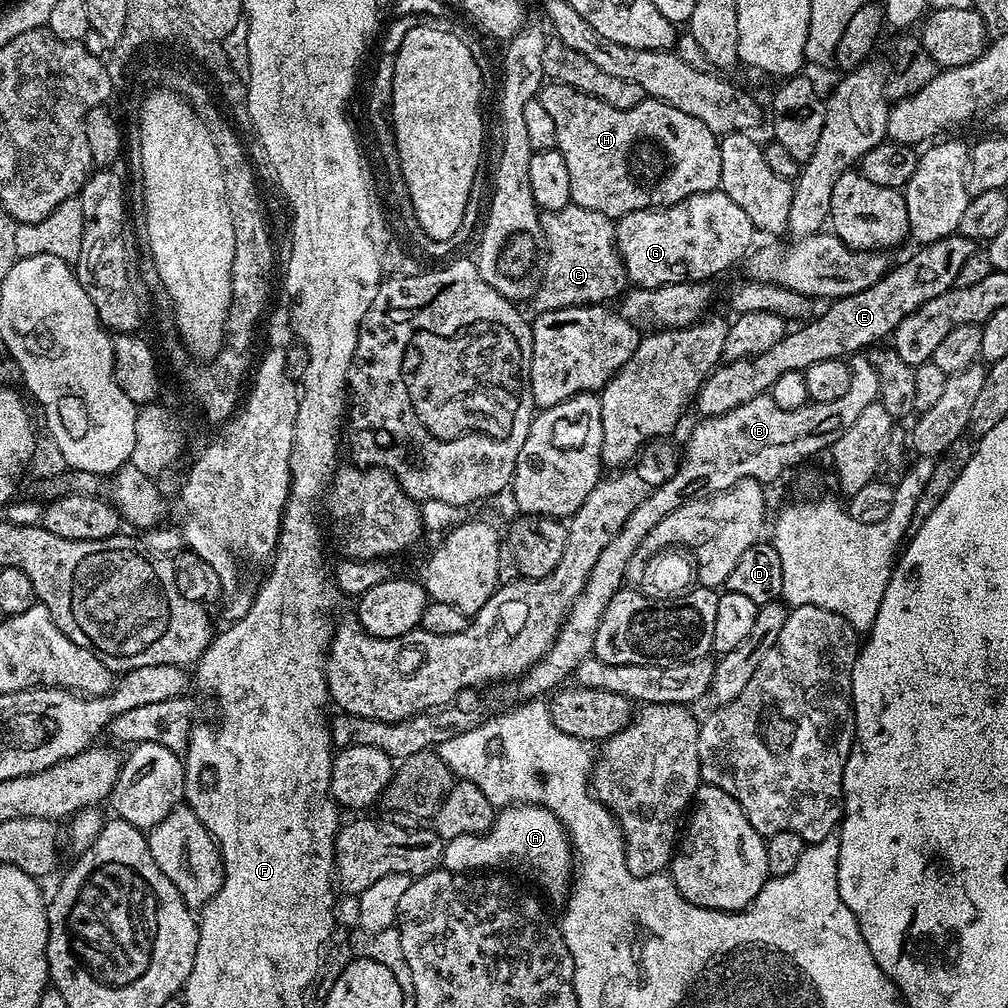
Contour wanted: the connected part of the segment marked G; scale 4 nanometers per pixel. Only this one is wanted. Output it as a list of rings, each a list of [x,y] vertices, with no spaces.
[[[719,190],[691,196],[668,208],[631,212],[619,217],[615,226],[620,261],[626,266],[629,281],[642,288],[708,282],[711,276],[743,261],[753,247],[754,229],[746,210]]]

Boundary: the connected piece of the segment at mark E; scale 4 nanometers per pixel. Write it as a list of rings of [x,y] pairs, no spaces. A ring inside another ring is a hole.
[[[959,234],[917,247],[917,252],[909,260],[902,261],[897,268],[895,265],[881,280],[874,282],[874,286],[858,294],[833,299],[829,303],[832,305],[821,316],[813,315],[807,322],[793,327],[796,328],[793,332],[792,329],[785,331],[782,339],[768,350],[748,359],[721,363],[709,372],[696,393],[694,408],[700,411],[701,417],[726,414],[734,410],[734,406],[750,402],[750,398],[765,395],[782,374],[790,371],[803,373],[804,369],[814,366],[814,362],[848,358],[872,348],[891,337],[904,316],[953,287],[972,256],[972,248],[973,241]]]

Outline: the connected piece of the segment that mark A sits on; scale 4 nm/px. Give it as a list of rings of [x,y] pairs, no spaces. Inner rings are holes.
[[[517,802],[511,806],[501,807],[488,831],[447,841],[444,845],[442,864],[447,871],[457,874],[476,874],[481,870],[500,870],[503,864],[513,864],[516,868],[525,868],[536,879],[538,887],[545,888],[550,895],[560,896],[560,898],[567,897],[570,885],[574,880],[574,849],[568,839],[568,834],[557,816],[541,804]]]

